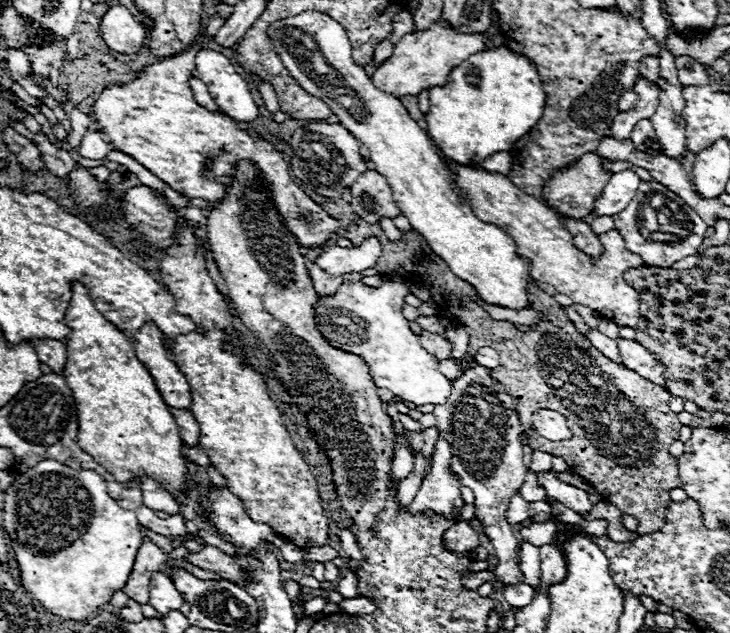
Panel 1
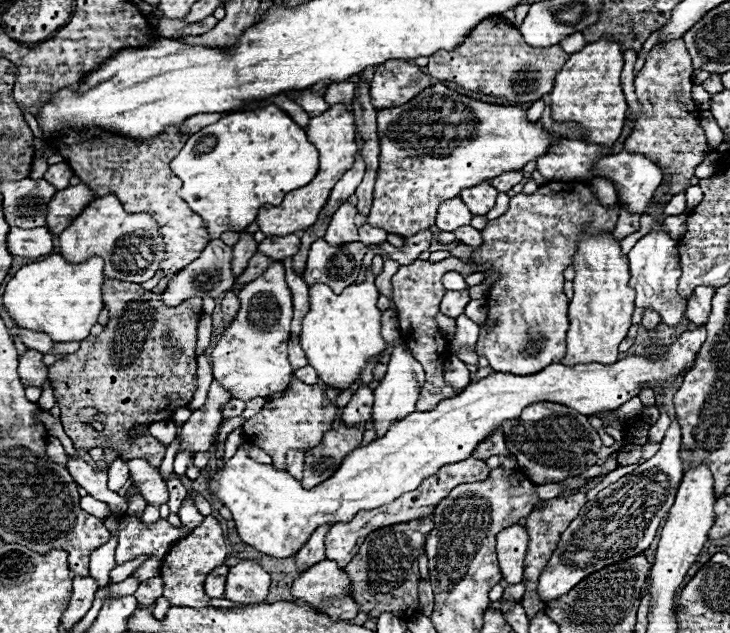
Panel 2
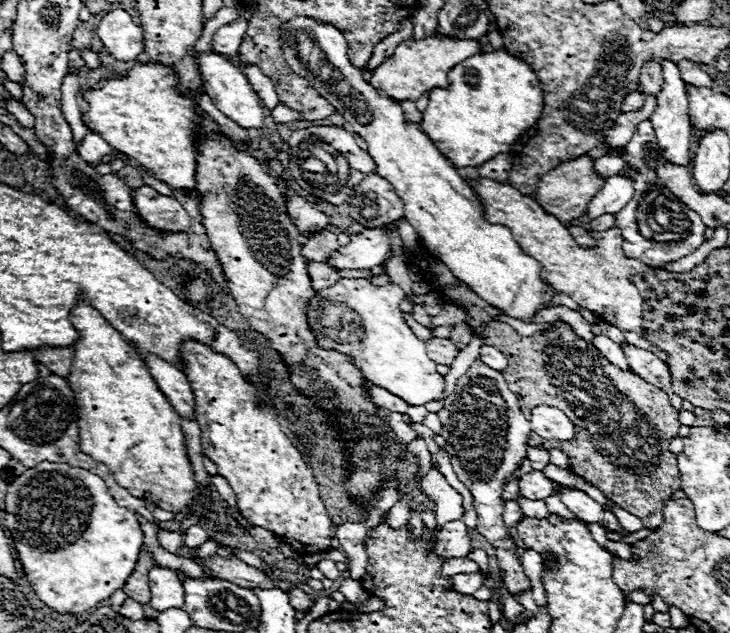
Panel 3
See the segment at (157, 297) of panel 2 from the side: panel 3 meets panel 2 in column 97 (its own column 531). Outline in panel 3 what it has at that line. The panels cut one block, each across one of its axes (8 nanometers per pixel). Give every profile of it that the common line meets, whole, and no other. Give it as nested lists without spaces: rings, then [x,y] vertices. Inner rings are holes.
[[[470,306],[468,314],[468,324],[472,328],[490,322],[484,330],[486,344],[496,346],[506,354],[508,368],[504,370],[504,378],[518,396],[526,418],[530,418],[534,406],[544,404],[564,410],[576,424],[576,436],[572,440],[546,440],[538,434],[530,434],[528,446],[538,450],[562,450],[570,458],[570,472],[600,488],[602,494],[620,508],[638,516],[644,522],[644,528],[658,528],[664,520],[664,500],[680,490],[676,454],[668,450],[670,440],[678,436],[680,412],[672,408],[668,394],[634,372],[622,372],[610,364],[564,322],[556,322],[554,330],[524,338],[516,334],[512,326],[492,322],[478,306]]]

